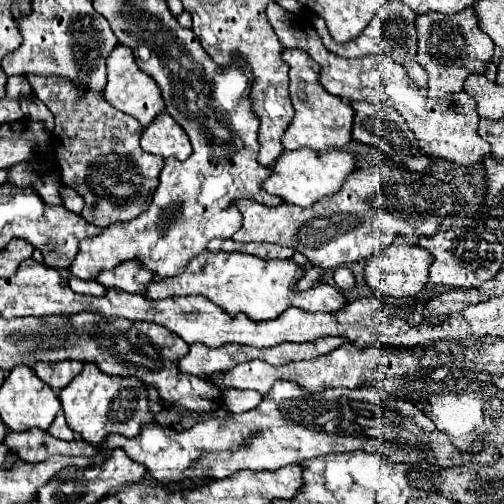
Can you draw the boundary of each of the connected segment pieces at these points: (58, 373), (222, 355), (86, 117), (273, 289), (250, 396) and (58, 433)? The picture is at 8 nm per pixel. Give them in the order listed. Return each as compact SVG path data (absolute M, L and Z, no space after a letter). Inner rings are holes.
M63 360L63 362L35 362L33 370L35 374L45 380L45 384L49 384L53 390L61 390L65 388L75 374L83 368L81 362L77 360Z
M193 344L189 354L179 360L179 370L193 376L209 376L215 372L227 372L233 366L235 366L235 360L227 346L207 350L207 346Z
M32 74L27 75L27 79L33 94L49 110L57 110L53 112L55 130L51 144L65 184L85 200L81 216L97 226L109 226L113 222L129 222L145 212L159 186L163 158L139 146L143 126L135 118L113 110L105 98L93 98L93 94L81 98L77 86L68 79L61 82L57 77Z
M201 252L193 258L185 270L173 278L151 282L147 298L162 300L175 296L207 296L227 314L245 312L253 320L271 320L277 318L289 306L297 306L307 312L335 312L347 302L339 290L319 282L315 288L309 288L301 294L291 290L301 270L291 260L263 260L251 258L249 254L227 254L227 252Z
M227 390L223 394L223 404L229 412L247 412L261 402L261 394L253 390Z
M62 413L58 414L55 420L53 420L53 424L49 426L47 432L51 436L55 436L55 438L61 438L61 440L73 440L75 438L75 432L67 426L67 422Z

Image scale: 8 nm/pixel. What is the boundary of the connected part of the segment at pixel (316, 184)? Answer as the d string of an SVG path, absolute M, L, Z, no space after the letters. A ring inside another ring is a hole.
M299 148L293 152L283 152L277 160L273 174L265 180L265 190L269 194L281 196L289 204L297 206L313 206L317 200L337 194L341 190L345 178L357 168L357 156L349 150L329 150L329 152L313 152L311 148Z

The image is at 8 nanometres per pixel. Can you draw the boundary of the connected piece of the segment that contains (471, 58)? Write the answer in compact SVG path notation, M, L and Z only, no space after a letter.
M465 8L453 16L439 12L417 14L417 62L429 76L429 98L445 98L451 92L463 90L463 82L473 72L483 72L485 64L493 58L493 42L479 28L473 8Z

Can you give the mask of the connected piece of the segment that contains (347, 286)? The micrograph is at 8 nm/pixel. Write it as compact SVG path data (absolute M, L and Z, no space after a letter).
M343 266L337 268L333 278L335 278L335 284L337 284L337 288L341 292L347 292L347 290L351 290L355 286L355 278L353 278L353 274L351 274L349 268L343 268Z

